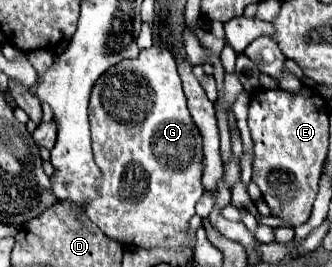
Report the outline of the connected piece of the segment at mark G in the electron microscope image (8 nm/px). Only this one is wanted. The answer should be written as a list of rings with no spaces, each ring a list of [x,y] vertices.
[[[152,46],[142,50],[138,58],[118,62],[98,78],[90,98],[92,150],[102,170],[100,198],[86,206],[86,216],[110,238],[124,240],[128,246],[142,248],[180,248],[188,242],[188,220],[202,196],[202,138],[194,126],[176,60],[168,48]]]

